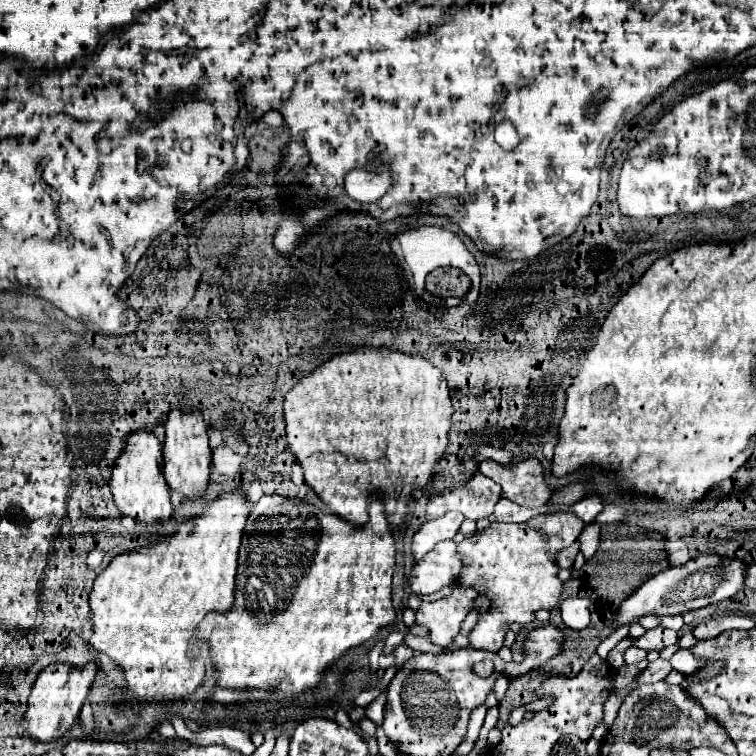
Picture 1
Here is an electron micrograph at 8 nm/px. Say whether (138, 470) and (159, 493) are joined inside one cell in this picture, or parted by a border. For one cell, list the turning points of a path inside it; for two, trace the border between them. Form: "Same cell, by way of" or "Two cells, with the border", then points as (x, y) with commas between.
Same cell, by way of (148, 483)

